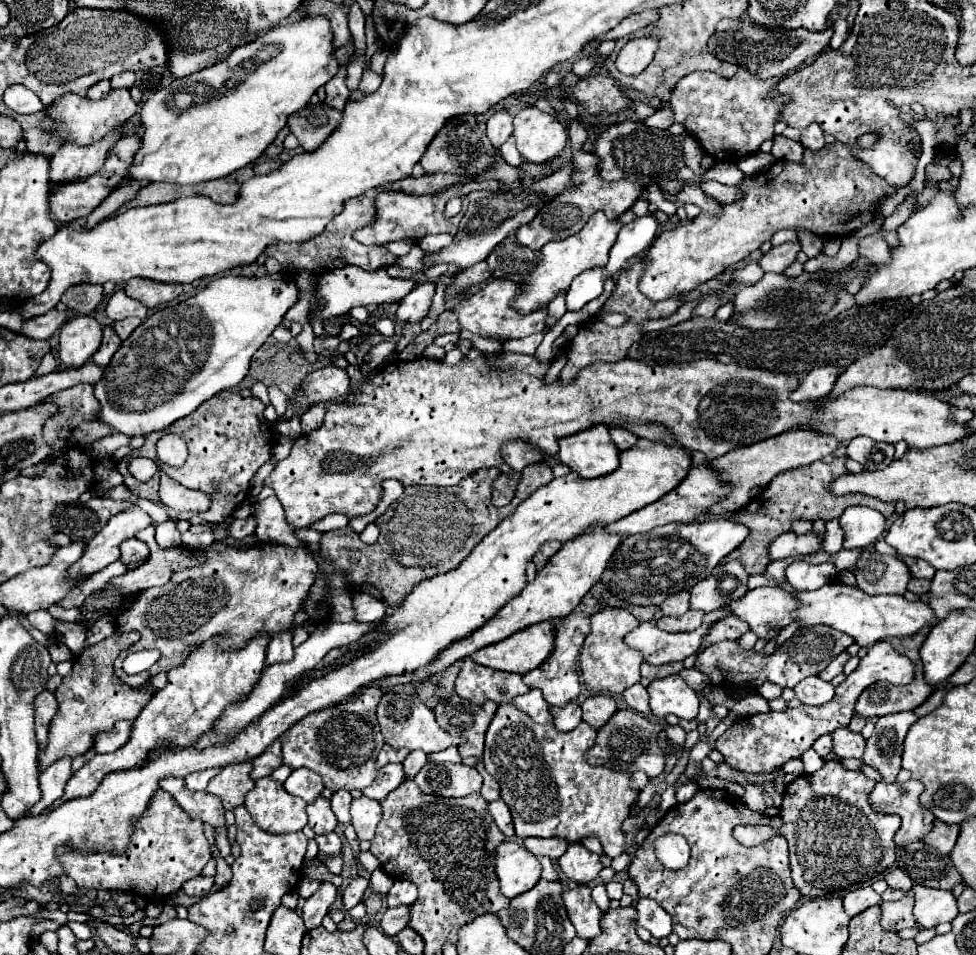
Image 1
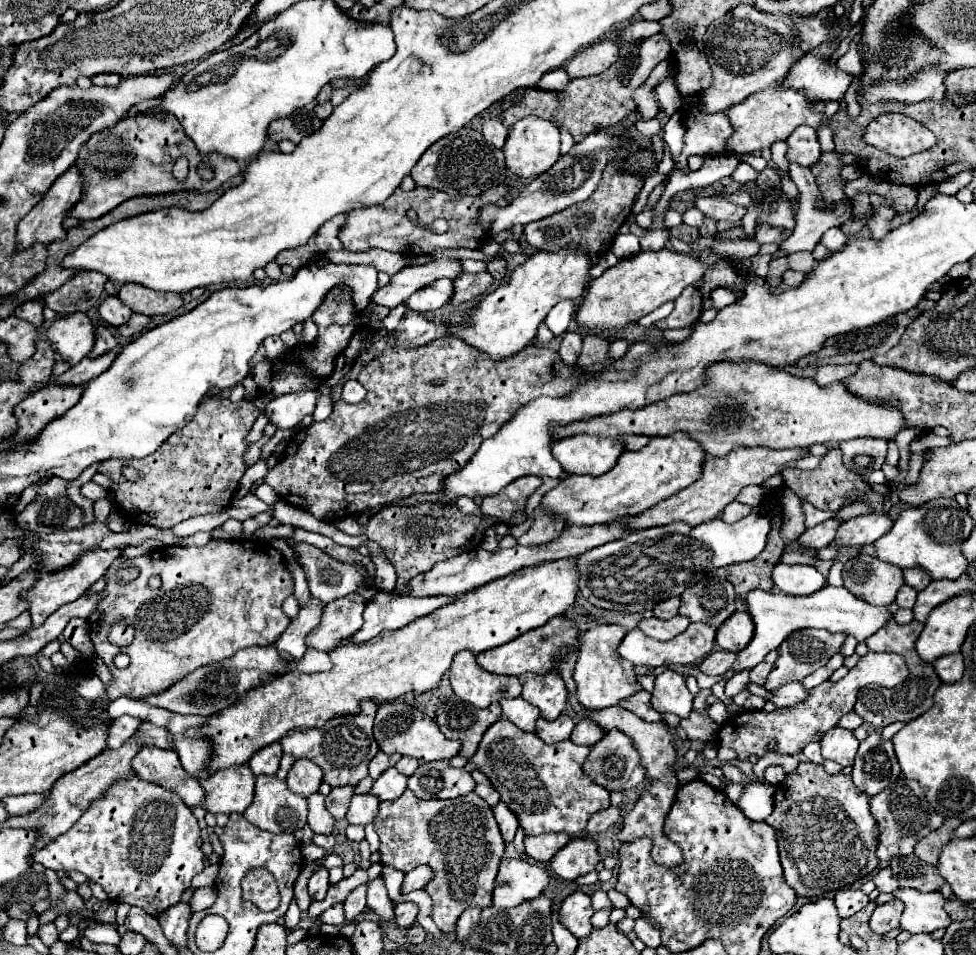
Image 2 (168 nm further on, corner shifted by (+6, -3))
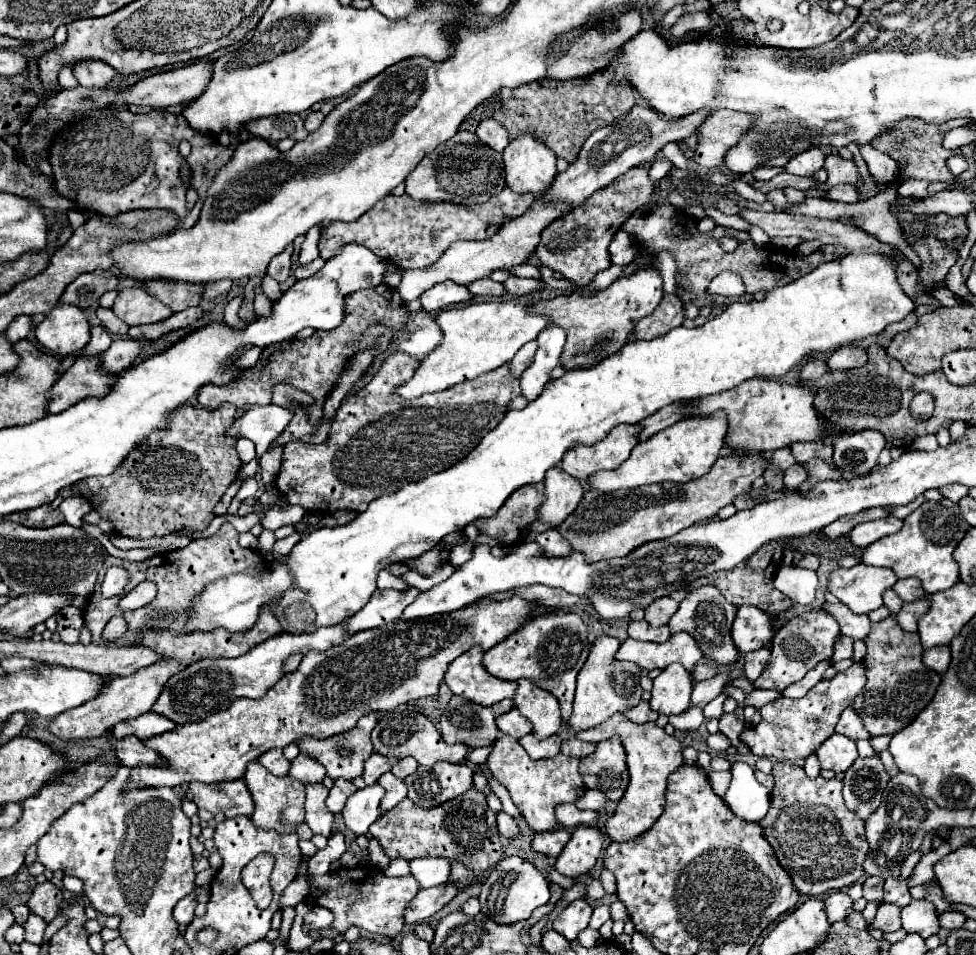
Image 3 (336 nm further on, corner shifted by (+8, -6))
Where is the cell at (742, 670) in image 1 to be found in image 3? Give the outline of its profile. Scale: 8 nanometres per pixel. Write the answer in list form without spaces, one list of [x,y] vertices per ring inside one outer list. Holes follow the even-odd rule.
[[[810,611],[800,617],[794,617],[782,627],[774,639],[772,639],[772,655],[766,665],[766,669],[754,682],[757,689],[778,689],[784,691],[788,685],[800,681],[806,671],[810,671],[816,663],[826,661],[832,657],[834,643],[840,637],[840,627],[834,621],[834,617],[822,613],[822,611]]]

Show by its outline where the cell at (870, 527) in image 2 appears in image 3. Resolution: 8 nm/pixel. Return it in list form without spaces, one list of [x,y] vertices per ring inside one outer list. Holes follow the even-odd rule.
[[[892,515],[884,517],[884,519],[876,519],[876,521],[868,521],[868,523],[860,523],[850,531],[850,541],[856,547],[866,547],[886,535],[892,535],[896,531],[900,531],[902,527],[902,519],[896,519]]]

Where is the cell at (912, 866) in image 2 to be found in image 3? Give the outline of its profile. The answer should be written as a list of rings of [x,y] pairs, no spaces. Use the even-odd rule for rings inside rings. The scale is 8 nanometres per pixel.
[[[888,877],[886,885],[884,885],[884,901],[886,903],[894,903],[898,907],[904,907],[910,903],[910,885],[908,879],[900,879],[900,877]]]

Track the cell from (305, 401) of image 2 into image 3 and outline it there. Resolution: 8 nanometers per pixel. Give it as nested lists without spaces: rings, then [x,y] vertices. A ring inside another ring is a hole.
[[[266,405],[266,407],[252,407],[242,417],[238,417],[228,429],[232,437],[248,437],[254,441],[258,455],[262,455],[268,445],[278,439],[286,425],[292,421],[292,411],[280,405]]]

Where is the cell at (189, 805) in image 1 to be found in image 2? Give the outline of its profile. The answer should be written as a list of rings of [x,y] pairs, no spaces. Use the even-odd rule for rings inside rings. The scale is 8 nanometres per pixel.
[[[144,746],[144,750],[140,750],[140,754],[132,760],[132,768],[140,774],[140,778],[176,792],[186,806],[202,806],[204,790],[200,790],[196,778],[188,778],[188,774],[184,774],[180,758],[176,758],[174,750]]]

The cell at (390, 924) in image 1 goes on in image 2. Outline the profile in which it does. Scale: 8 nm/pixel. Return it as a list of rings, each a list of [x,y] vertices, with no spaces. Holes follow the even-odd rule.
[[[402,902],[396,906],[396,924],[410,928],[416,922],[416,914],[418,914],[418,906],[414,902]]]

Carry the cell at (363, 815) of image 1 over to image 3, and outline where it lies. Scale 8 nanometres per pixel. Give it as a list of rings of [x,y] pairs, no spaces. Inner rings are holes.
[[[376,783],[356,791],[342,811],[344,823],[356,835],[366,835],[368,827],[380,817],[380,801],[384,797],[384,789]]]

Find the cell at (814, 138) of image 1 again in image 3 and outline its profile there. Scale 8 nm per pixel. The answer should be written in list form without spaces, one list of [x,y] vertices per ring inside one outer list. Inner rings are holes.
[[[810,147],[798,155],[794,155],[788,163],[786,163],[786,171],[794,173],[794,175],[802,175],[802,177],[812,177],[818,169],[824,167],[824,153],[818,147]]]

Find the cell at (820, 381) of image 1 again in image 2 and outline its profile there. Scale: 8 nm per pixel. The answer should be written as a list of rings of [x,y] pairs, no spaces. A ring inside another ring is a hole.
[[[826,364],[826,366],[820,366],[820,368],[818,368],[814,380],[816,380],[820,386],[828,386],[830,382],[840,382],[840,380],[852,376],[856,370],[858,370],[856,364],[848,364],[848,366]]]

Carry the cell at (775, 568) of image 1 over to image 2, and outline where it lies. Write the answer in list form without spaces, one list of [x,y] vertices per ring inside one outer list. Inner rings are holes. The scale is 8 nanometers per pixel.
[[[694,622],[686,628],[686,632],[682,632],[680,636],[668,640],[668,642],[660,642],[660,640],[652,640],[650,636],[646,636],[642,630],[634,628],[630,630],[620,648],[618,648],[618,654],[626,660],[630,660],[634,666],[638,664],[644,664],[644,666],[652,666],[652,668],[658,668],[658,666],[666,666],[666,664],[696,664],[698,660],[706,658],[712,648],[714,648],[714,636],[716,636],[716,630],[704,622]]]

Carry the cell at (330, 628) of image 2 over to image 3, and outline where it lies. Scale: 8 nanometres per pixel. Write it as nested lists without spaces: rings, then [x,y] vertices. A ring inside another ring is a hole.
[[[346,617],[342,623],[320,627],[314,633],[280,633],[276,637],[270,637],[262,641],[260,645],[252,647],[248,653],[234,657],[234,659],[204,659],[194,665],[188,665],[182,673],[176,673],[170,677],[170,681],[164,685],[158,701],[152,705],[152,711],[158,715],[168,717],[176,725],[186,723],[198,723],[206,717],[220,713],[228,709],[236,699],[248,697],[248,699],[260,699],[262,693],[272,689],[282,675],[284,675],[284,663],[294,653],[308,653],[308,651],[328,651],[334,645],[340,645],[350,637],[348,633],[348,621],[352,617]]]

